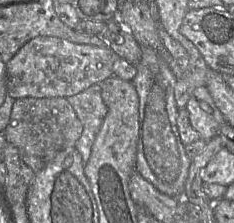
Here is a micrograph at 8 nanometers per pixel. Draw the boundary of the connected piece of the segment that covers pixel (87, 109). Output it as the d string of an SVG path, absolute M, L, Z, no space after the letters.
M94 84L66 99L73 107L83 126L82 134L77 140L75 148L80 153L83 163L86 164L90 158L96 135L108 111L101 96L101 86Z

